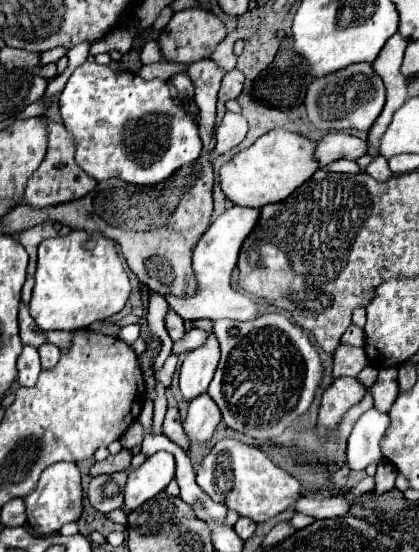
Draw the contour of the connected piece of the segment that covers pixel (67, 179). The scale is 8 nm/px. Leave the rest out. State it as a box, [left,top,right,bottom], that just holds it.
[21,115,97,211]

